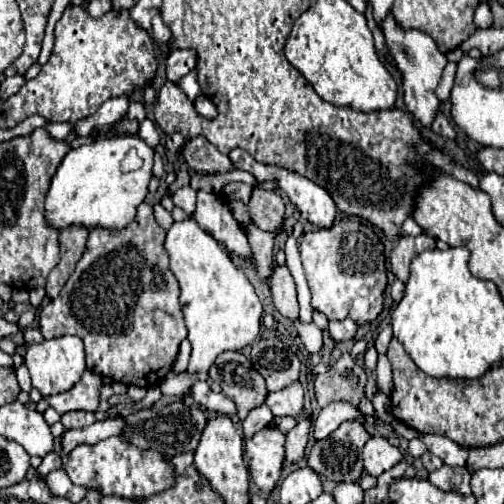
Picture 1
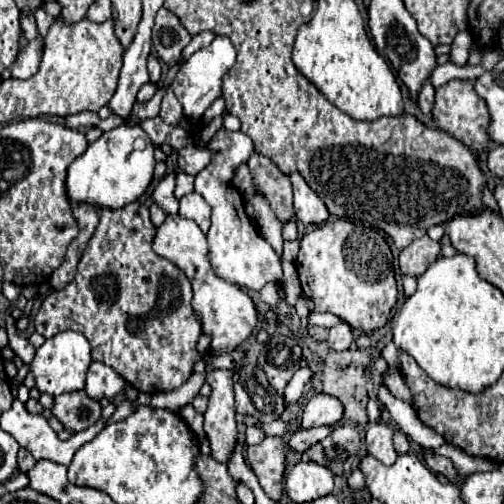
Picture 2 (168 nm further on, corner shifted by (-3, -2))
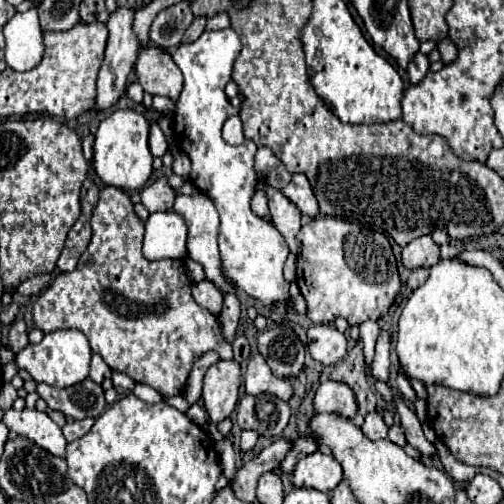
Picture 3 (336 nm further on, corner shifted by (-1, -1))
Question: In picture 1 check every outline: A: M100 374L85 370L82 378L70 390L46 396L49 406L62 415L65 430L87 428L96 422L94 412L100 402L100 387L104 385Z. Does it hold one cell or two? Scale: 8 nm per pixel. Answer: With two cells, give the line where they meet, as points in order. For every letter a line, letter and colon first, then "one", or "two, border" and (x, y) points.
A: two, border (93, 412), (84, 409), (73, 409), (66, 411), (62, 415)

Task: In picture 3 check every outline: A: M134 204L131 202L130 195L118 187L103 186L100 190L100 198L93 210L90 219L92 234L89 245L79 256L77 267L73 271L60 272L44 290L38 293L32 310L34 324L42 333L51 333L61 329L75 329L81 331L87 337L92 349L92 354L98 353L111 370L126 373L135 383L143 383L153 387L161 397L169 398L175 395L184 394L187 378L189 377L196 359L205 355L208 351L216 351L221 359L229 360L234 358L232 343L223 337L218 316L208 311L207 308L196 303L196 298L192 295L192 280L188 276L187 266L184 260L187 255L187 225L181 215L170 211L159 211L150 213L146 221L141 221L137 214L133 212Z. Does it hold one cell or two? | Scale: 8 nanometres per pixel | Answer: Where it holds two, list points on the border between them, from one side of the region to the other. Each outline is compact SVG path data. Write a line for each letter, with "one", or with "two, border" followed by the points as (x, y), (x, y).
A: two, border (144, 221), (141, 245), (143, 255), (150, 260), (163, 258), (183, 260)

